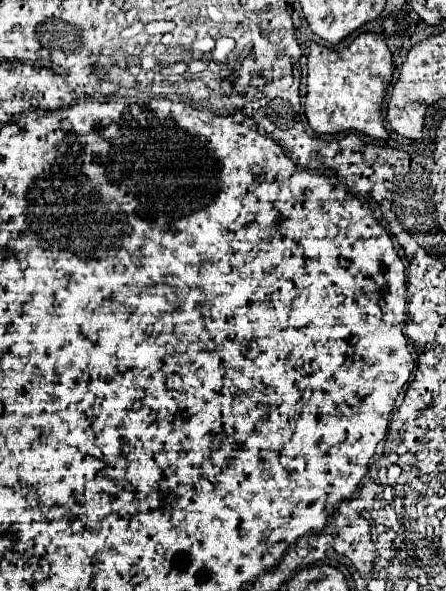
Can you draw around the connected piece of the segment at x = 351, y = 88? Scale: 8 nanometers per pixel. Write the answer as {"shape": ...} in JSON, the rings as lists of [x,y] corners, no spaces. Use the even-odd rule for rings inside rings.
{"shape":[[[361,33],[343,51],[333,51],[333,49],[327,49],[325,45],[311,43],[307,95],[305,95],[305,115],[307,115],[311,129],[317,135],[335,135],[335,133],[345,133],[345,131],[359,131],[363,135],[369,135],[371,139],[387,139],[389,133],[385,129],[381,111],[383,111],[385,89],[389,87],[391,77],[393,77],[391,51],[381,35]]]}

